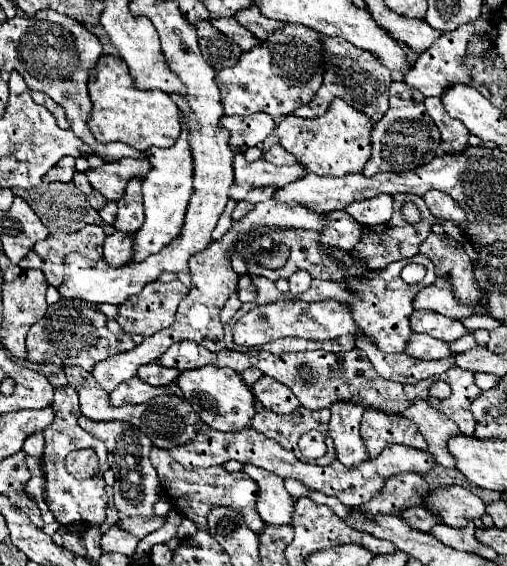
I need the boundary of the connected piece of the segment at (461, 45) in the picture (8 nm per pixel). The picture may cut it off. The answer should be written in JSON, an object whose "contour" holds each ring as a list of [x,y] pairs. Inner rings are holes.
{"contour":[[[479,17],[477,21],[473,23],[467,23],[467,25],[461,25],[459,29],[451,31],[451,33],[445,33],[441,35],[433,45],[431,49],[427,49],[425,53],[421,53],[413,63],[411,71],[405,75],[405,83],[409,83],[411,87],[419,89],[425,97],[441,97],[449,87],[457,85],[457,83],[463,83],[463,85],[471,85],[471,73],[467,71],[467,67],[463,65],[463,55],[465,55],[465,49],[467,49],[467,41],[469,37],[475,33],[475,31],[491,31],[491,23],[483,17]]]}

